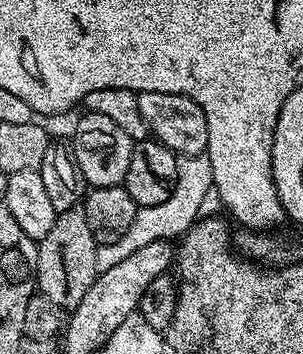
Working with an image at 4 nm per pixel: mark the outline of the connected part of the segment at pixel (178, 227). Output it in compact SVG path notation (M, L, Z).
M207 153L189 158L181 157L176 163L176 187L172 189L172 194L166 196L166 200L162 200L162 204L137 209L134 224L130 224L130 228L126 232L126 236L122 236L122 240L118 240L115 244L97 245L97 271L114 268L114 264L126 260L126 256L134 256L134 252L138 252L140 248L146 248L146 244L154 244L154 240L179 239L201 217L200 209L203 208L208 194L210 198L213 190L212 169Z

